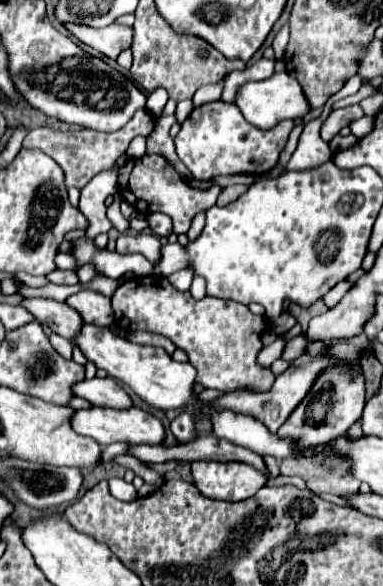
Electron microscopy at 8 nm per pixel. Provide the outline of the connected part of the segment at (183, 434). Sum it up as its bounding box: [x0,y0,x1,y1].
[171,412,197,442]

